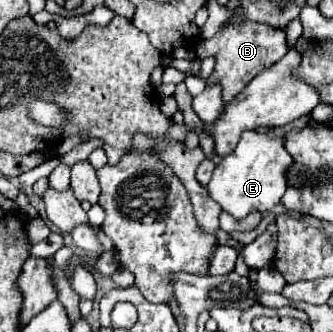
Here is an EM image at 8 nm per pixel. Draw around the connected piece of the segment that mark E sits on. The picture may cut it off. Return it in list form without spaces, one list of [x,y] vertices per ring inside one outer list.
[[[246,130],[236,146],[236,150],[220,160],[214,168],[212,178],[206,186],[208,194],[220,208],[234,218],[244,218],[250,212],[266,212],[280,204],[288,182],[286,182],[286,168],[292,166],[292,156],[284,148],[282,138],[270,138],[266,134],[258,134],[254,130]]]

